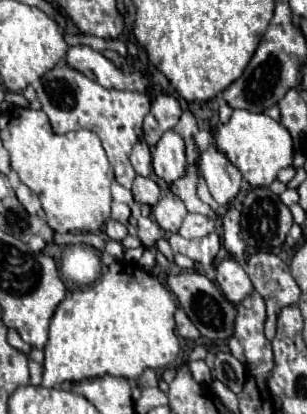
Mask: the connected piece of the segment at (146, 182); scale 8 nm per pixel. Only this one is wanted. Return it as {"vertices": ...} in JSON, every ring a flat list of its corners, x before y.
{"vertices":[[141,175,135,177,131,191,133,191,133,197,135,197,137,203,147,203,147,205,151,205,151,207,159,201,159,195,161,195,159,185,157,185,153,179,141,177]]}

